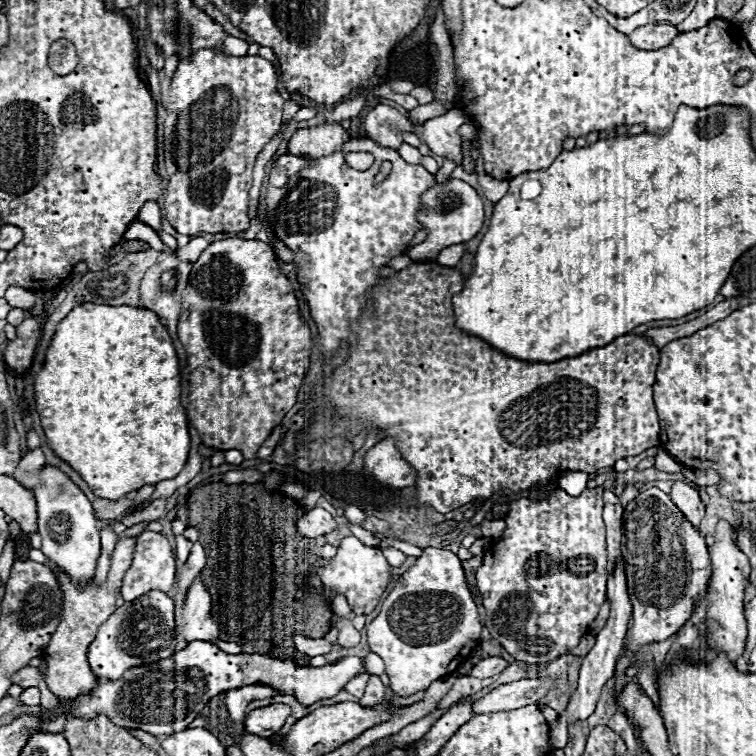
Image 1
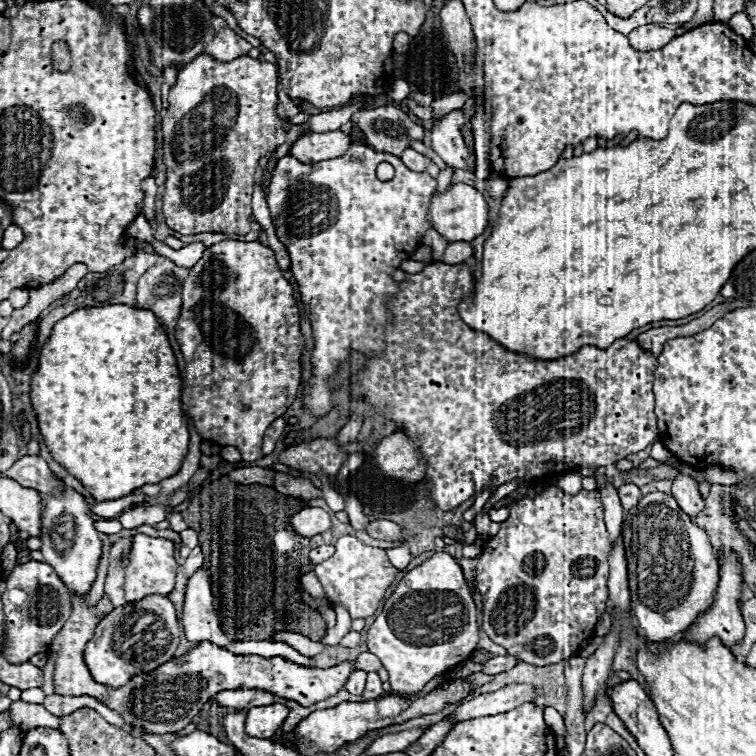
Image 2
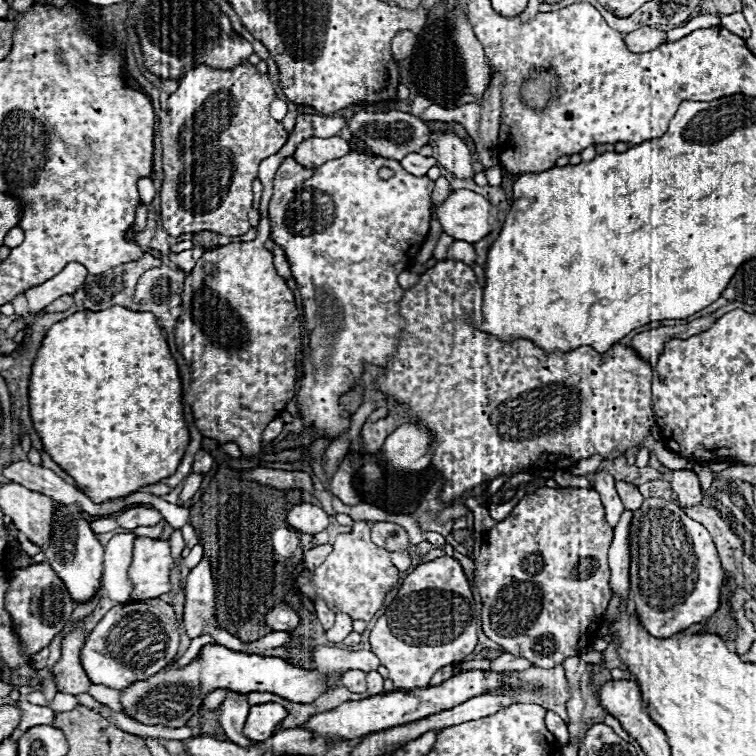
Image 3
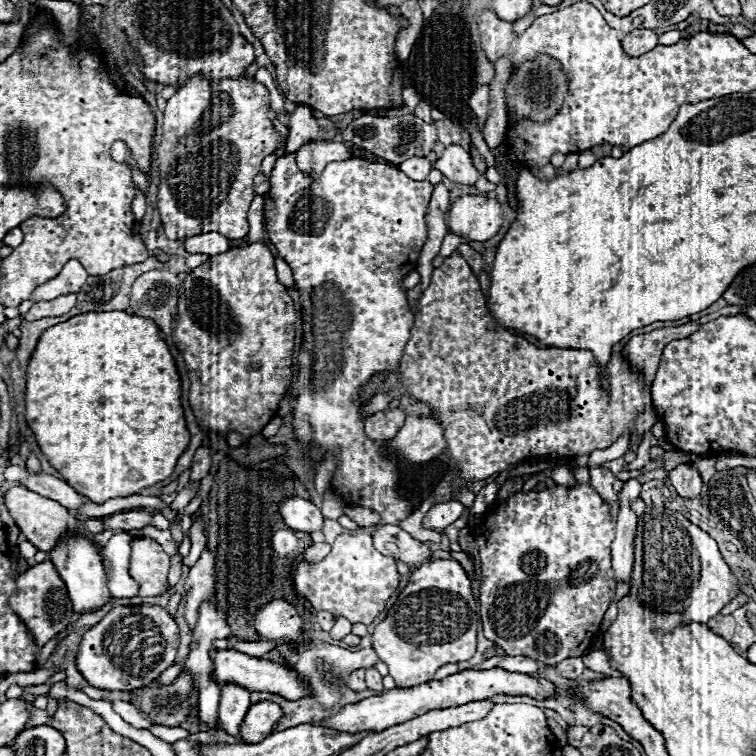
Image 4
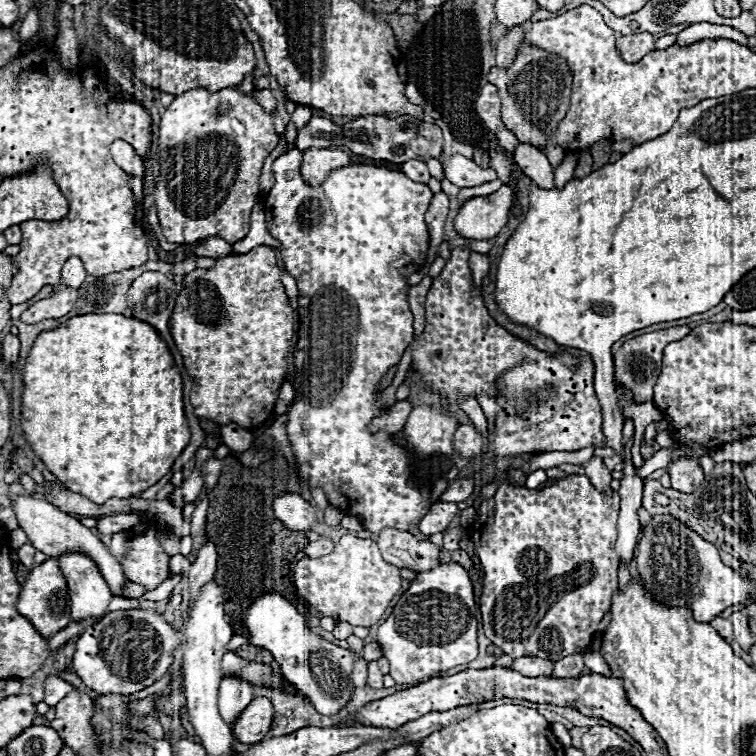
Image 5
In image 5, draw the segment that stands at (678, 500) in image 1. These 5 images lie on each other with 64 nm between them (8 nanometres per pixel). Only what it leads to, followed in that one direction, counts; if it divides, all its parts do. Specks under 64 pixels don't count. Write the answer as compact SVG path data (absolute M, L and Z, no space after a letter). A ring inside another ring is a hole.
M678 458L674 464L670 464L670 480L672 488L678 492L696 492L704 480L704 472L698 464L698 458Z

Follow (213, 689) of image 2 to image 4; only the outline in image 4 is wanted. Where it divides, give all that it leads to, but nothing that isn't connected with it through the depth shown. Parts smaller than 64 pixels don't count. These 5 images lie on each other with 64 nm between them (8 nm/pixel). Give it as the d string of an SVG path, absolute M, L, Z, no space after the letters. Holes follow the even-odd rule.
M214 648L212 650L212 668L214 668L212 678L218 684L238 684L238 686L244 686L250 692L272 692L272 694L284 696L286 700L300 700L300 698L312 696L312 690L308 690L308 686L304 686L304 682L296 674L296 670L288 670L280 662L248 656L248 654L236 652L236 650ZM182 670L182 674L166 686L154 680L152 684L136 688L132 692L134 696L130 704L134 704L152 722L172 728L186 722L190 712L196 708L198 698L194 678L186 670Z

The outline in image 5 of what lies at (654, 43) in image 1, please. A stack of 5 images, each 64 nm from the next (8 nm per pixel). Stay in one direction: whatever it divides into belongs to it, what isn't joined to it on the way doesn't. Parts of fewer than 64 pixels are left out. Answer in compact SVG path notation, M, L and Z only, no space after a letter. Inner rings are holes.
M648 32L622 36L618 40L618 50L626 62L638 62L640 58L644 58L644 54L654 50L654 36Z

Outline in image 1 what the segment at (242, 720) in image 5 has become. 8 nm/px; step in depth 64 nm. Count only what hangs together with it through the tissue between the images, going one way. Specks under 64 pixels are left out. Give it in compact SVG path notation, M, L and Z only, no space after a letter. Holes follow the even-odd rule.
M270 704L264 708L256 708L246 716L246 732L260 736L260 738L270 738L274 732L278 732L286 718L290 716L290 706L288 704Z

